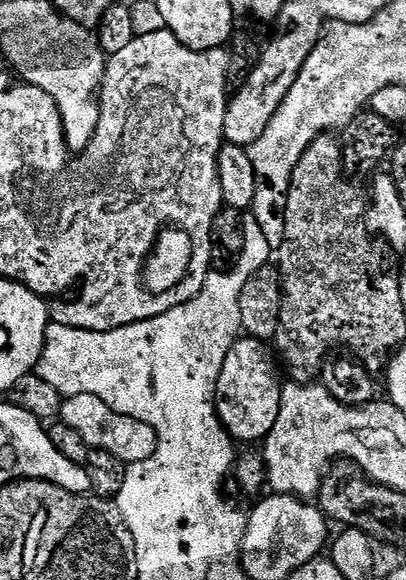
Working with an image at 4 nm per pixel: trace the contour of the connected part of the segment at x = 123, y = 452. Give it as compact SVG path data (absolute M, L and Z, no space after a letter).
M94 394L67 397L60 408L59 419L64 420L66 427L73 428L89 444L89 449L114 454L123 460L125 465L136 465L156 452L157 429L147 419L136 419L116 413L107 402Z

